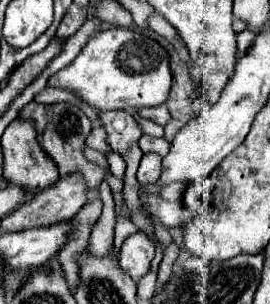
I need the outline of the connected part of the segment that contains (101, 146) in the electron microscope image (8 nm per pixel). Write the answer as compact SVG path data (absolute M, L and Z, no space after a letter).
M94 126L91 134L87 137L86 145L101 152L105 157L108 153L112 152L106 143L107 134L102 126Z

